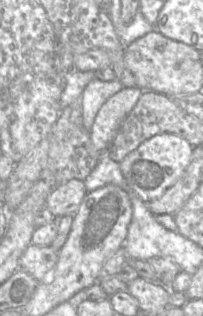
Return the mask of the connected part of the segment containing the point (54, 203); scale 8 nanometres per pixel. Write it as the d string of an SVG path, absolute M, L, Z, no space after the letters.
M72 179L52 190L46 199L45 207L56 218L75 215L86 194L84 181Z

